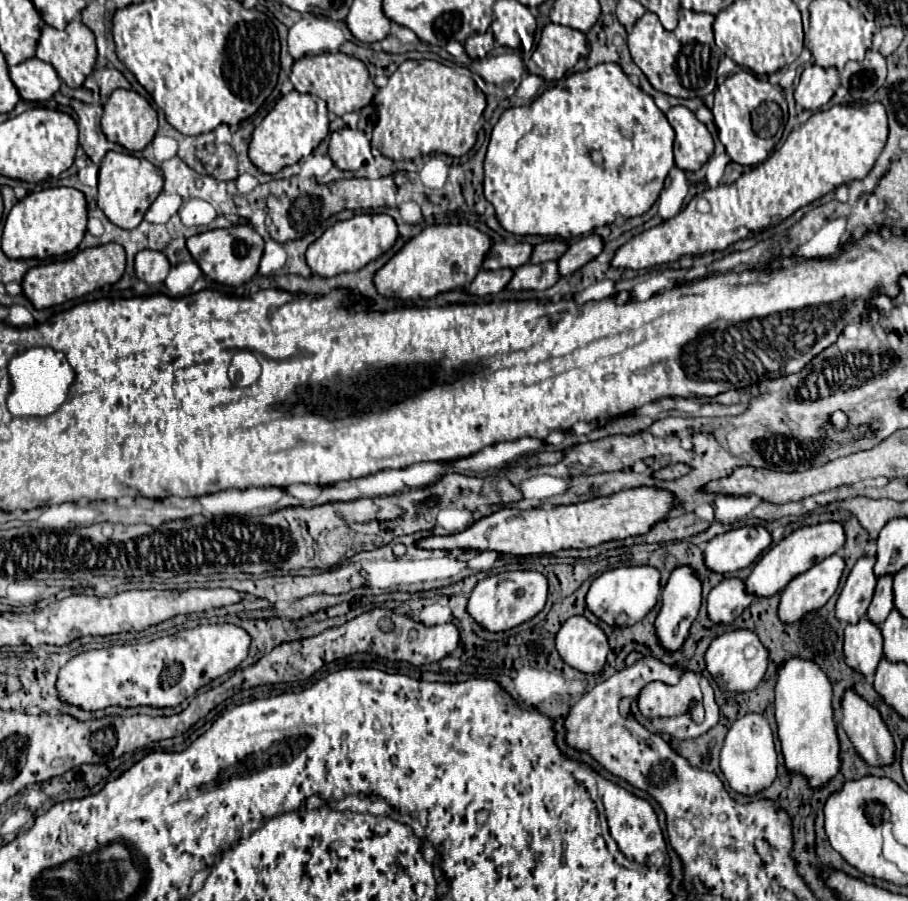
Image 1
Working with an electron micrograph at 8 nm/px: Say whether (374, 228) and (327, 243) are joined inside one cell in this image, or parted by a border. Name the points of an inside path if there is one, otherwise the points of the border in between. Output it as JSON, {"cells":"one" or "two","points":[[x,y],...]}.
{"cells":"one","points":[[352,246]]}

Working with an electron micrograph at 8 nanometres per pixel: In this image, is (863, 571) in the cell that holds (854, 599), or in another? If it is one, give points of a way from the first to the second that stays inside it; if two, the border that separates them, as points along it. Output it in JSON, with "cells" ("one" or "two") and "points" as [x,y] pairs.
{"cells":"one","points":[[855,597]]}

